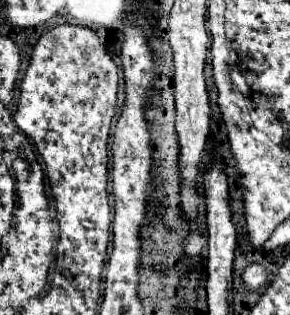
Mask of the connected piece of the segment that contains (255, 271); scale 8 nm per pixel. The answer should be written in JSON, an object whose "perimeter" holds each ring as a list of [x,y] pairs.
{"perimeter":[[[249,264],[243,272],[243,282],[249,290],[257,290],[267,284],[267,272],[261,264]]]}

